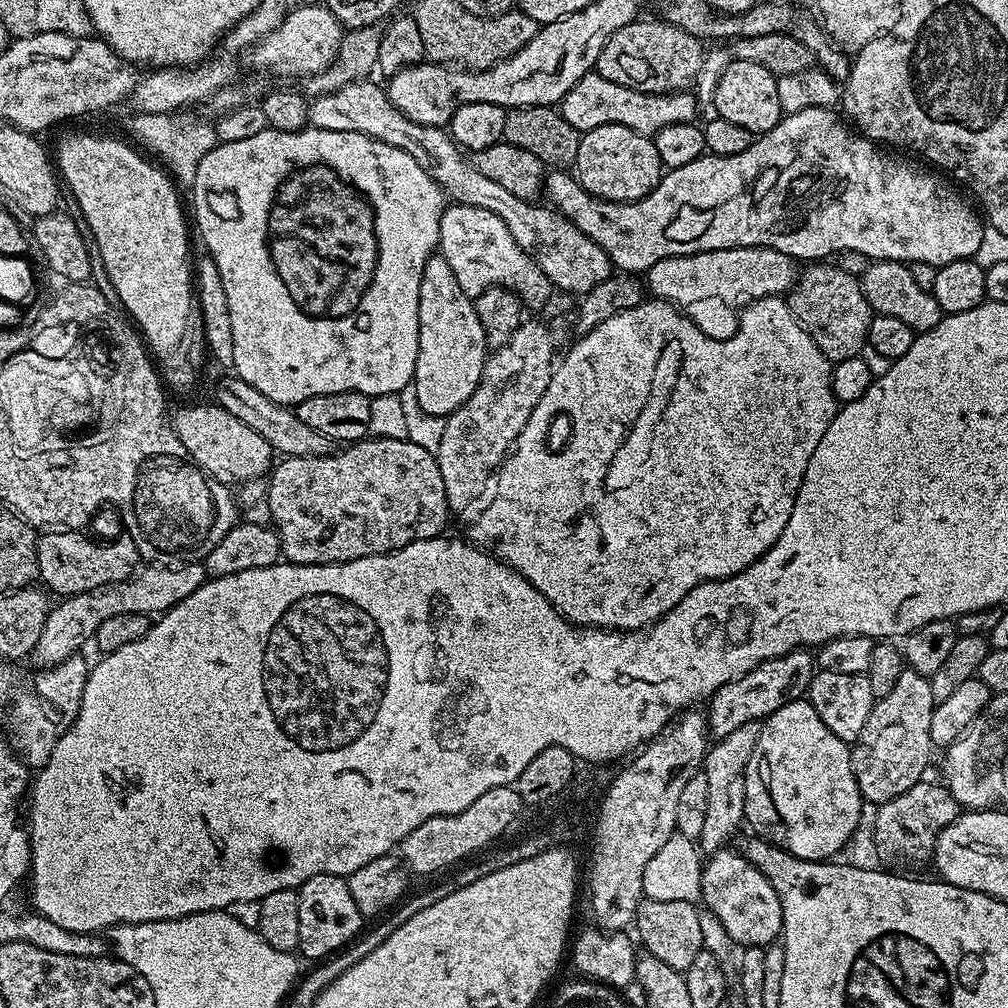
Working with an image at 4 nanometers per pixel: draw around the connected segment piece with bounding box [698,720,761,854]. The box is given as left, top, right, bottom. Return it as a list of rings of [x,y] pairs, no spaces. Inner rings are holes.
[[[761,721],[746,722],[746,726],[738,726],[726,738],[716,740],[704,756],[702,771],[706,780],[707,805],[706,823],[702,825],[702,834],[698,841],[705,853],[719,852],[729,843],[732,831],[744,820],[744,803],[746,802],[746,766],[750,762],[750,754],[754,754],[754,746],[758,746],[758,734]]]

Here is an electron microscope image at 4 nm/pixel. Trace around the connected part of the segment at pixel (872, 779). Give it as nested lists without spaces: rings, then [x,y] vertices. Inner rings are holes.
[[[907,666],[898,674],[894,690],[873,703],[870,718],[866,718],[866,726],[862,726],[862,734],[858,734],[855,744],[851,745],[854,778],[867,803],[869,800],[872,806],[879,806],[890,802],[925,779],[924,771],[934,751],[930,718],[936,705],[936,699],[930,694],[928,677]]]

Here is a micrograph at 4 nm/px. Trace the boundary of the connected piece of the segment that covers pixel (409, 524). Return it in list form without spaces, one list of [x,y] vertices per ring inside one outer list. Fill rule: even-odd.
[[[377,436],[365,438],[351,443],[348,452],[337,451],[327,456],[286,456],[271,469],[266,480],[266,505],[272,515],[271,523],[280,536],[280,551],[283,559],[290,564],[345,564],[367,556],[384,556],[388,552],[402,550],[402,546],[410,546],[410,542],[418,542],[426,538],[434,538],[445,531],[450,513],[446,498],[446,482],[442,482],[442,470],[436,461],[435,452],[424,450],[410,439],[394,440]]]

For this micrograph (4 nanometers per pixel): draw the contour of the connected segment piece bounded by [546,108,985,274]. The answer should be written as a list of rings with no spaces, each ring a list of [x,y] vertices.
[[[803,108],[797,112],[789,112],[774,126],[774,130],[757,135],[742,154],[730,154],[729,156],[714,156],[705,154],[700,156],[694,162],[689,162],[687,166],[678,166],[677,168],[665,171],[657,182],[656,188],[650,190],[640,200],[631,202],[617,202],[615,200],[600,200],[597,196],[591,196],[581,184],[576,180],[575,175],[569,174],[564,170],[552,170],[546,176],[546,196],[553,200],[559,211],[564,213],[564,217],[578,230],[582,230],[595,244],[602,246],[608,259],[621,273],[644,274],[648,269],[653,268],[660,260],[668,260],[672,256],[692,256],[696,252],[709,252],[710,250],[722,250],[723,248],[773,248],[779,252],[784,252],[791,256],[797,262],[820,262],[831,252],[857,252],[860,256],[872,256],[873,261],[877,260],[899,260],[901,262],[930,262],[934,265],[949,264],[955,260],[971,260],[976,255],[983,238],[985,225],[978,215],[977,209],[967,204],[954,189],[953,185],[947,179],[939,180],[935,176],[937,173],[923,172],[920,168],[907,168],[900,160],[895,160],[892,156],[887,156],[884,150],[881,150],[867,136],[857,134],[850,130],[849,125],[845,123],[839,115],[835,116],[832,108]]]

